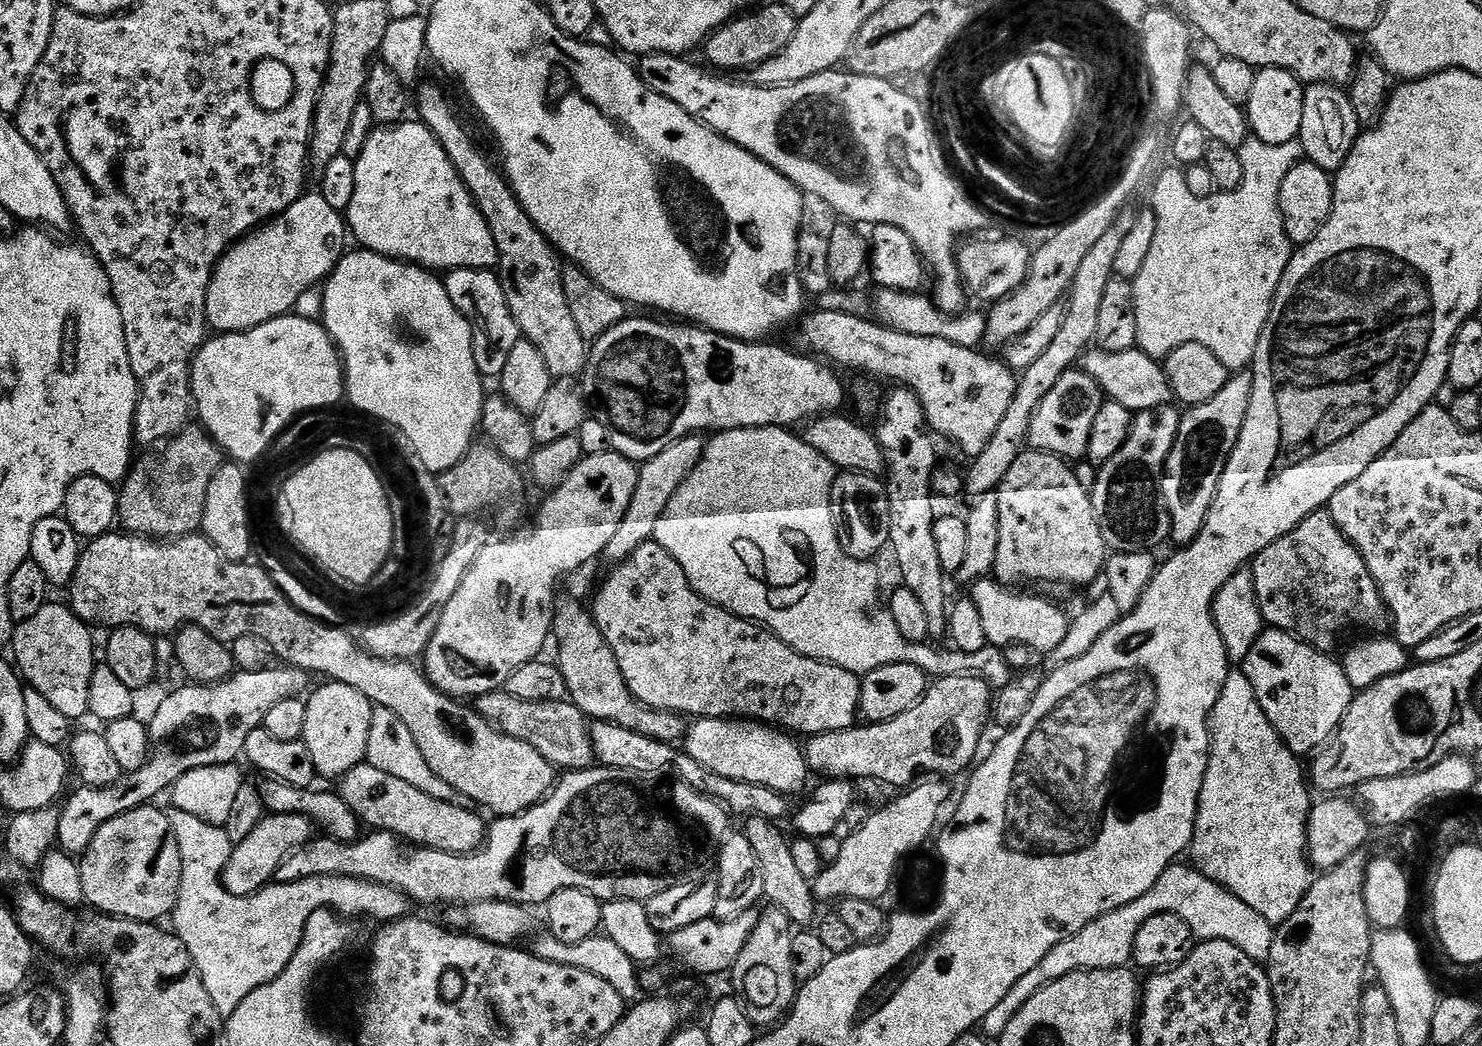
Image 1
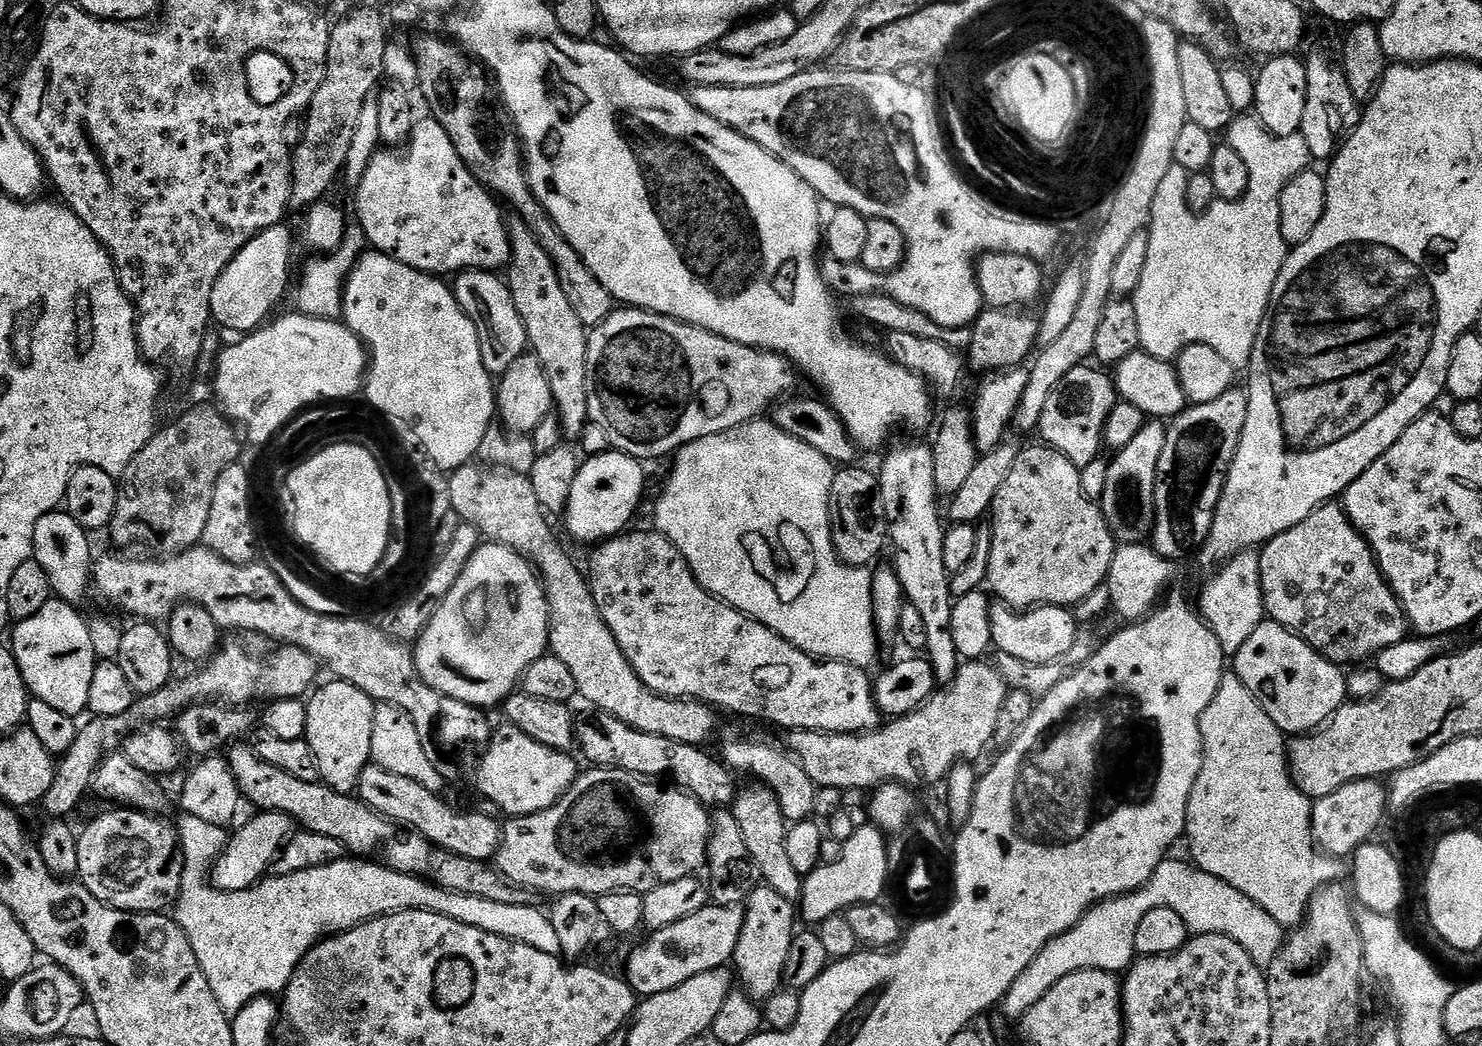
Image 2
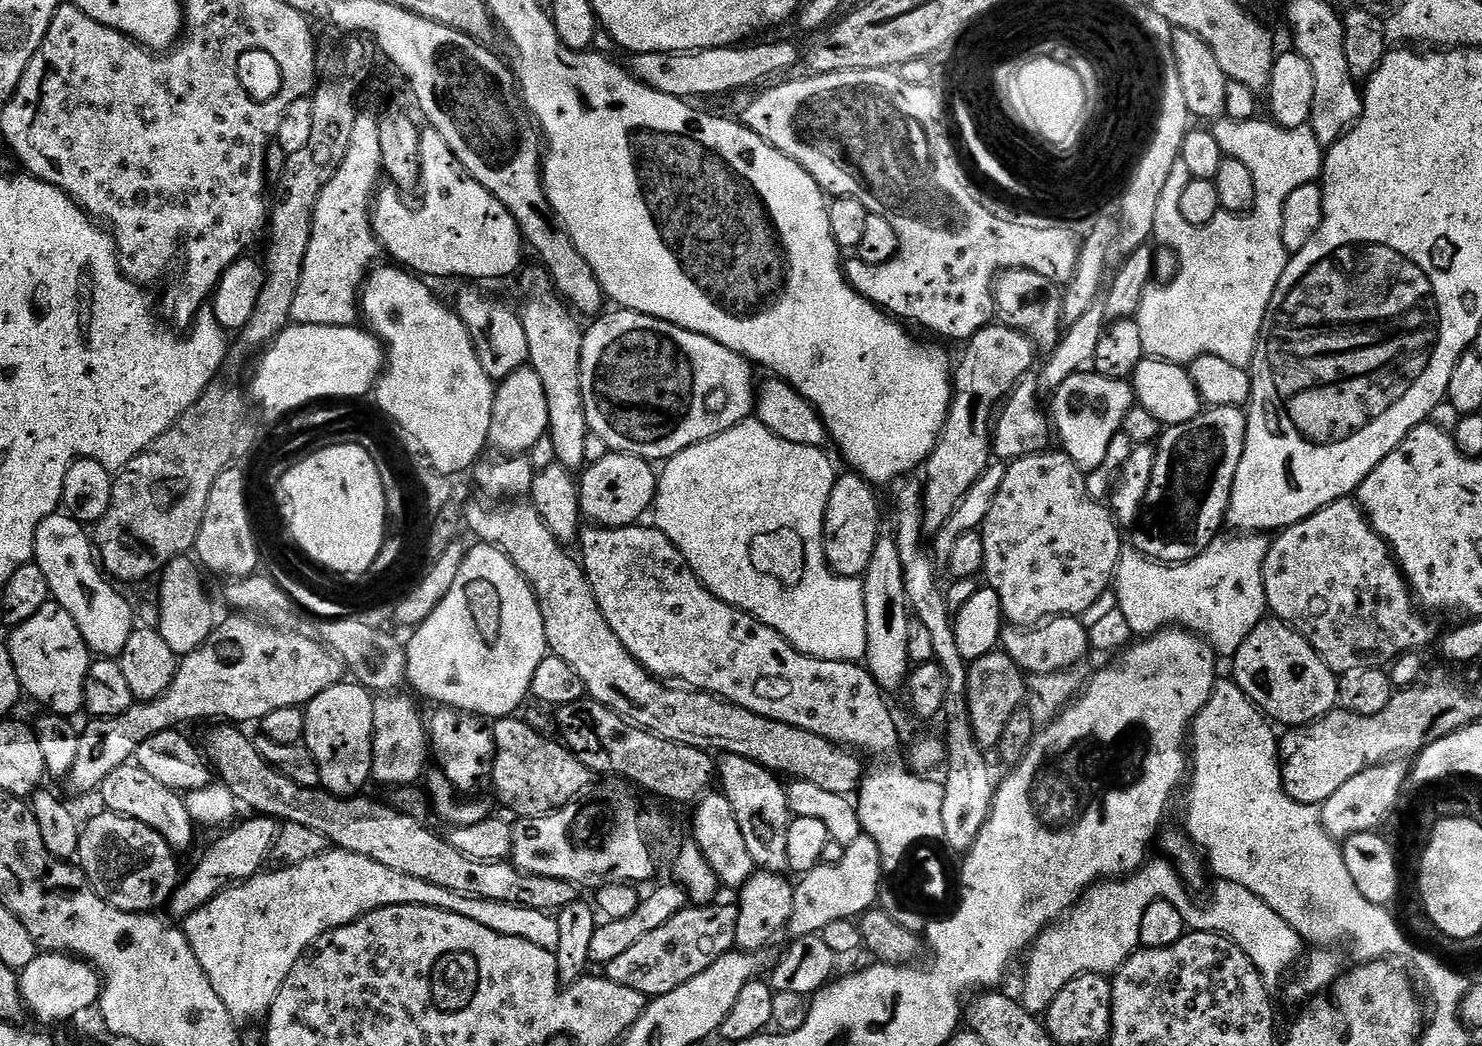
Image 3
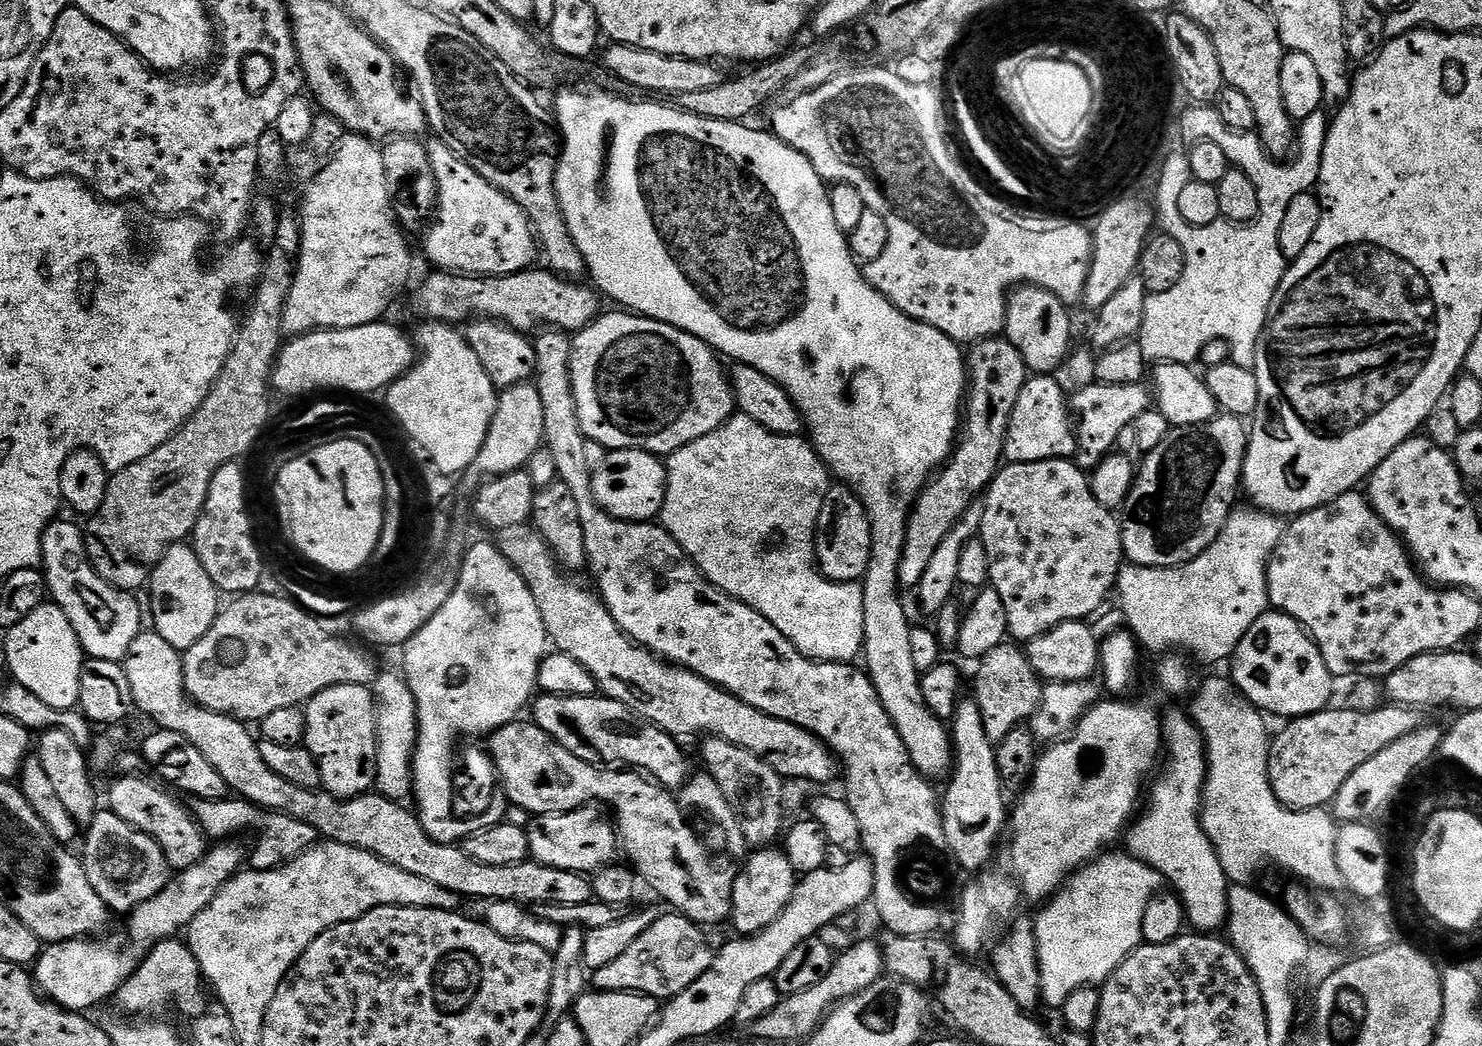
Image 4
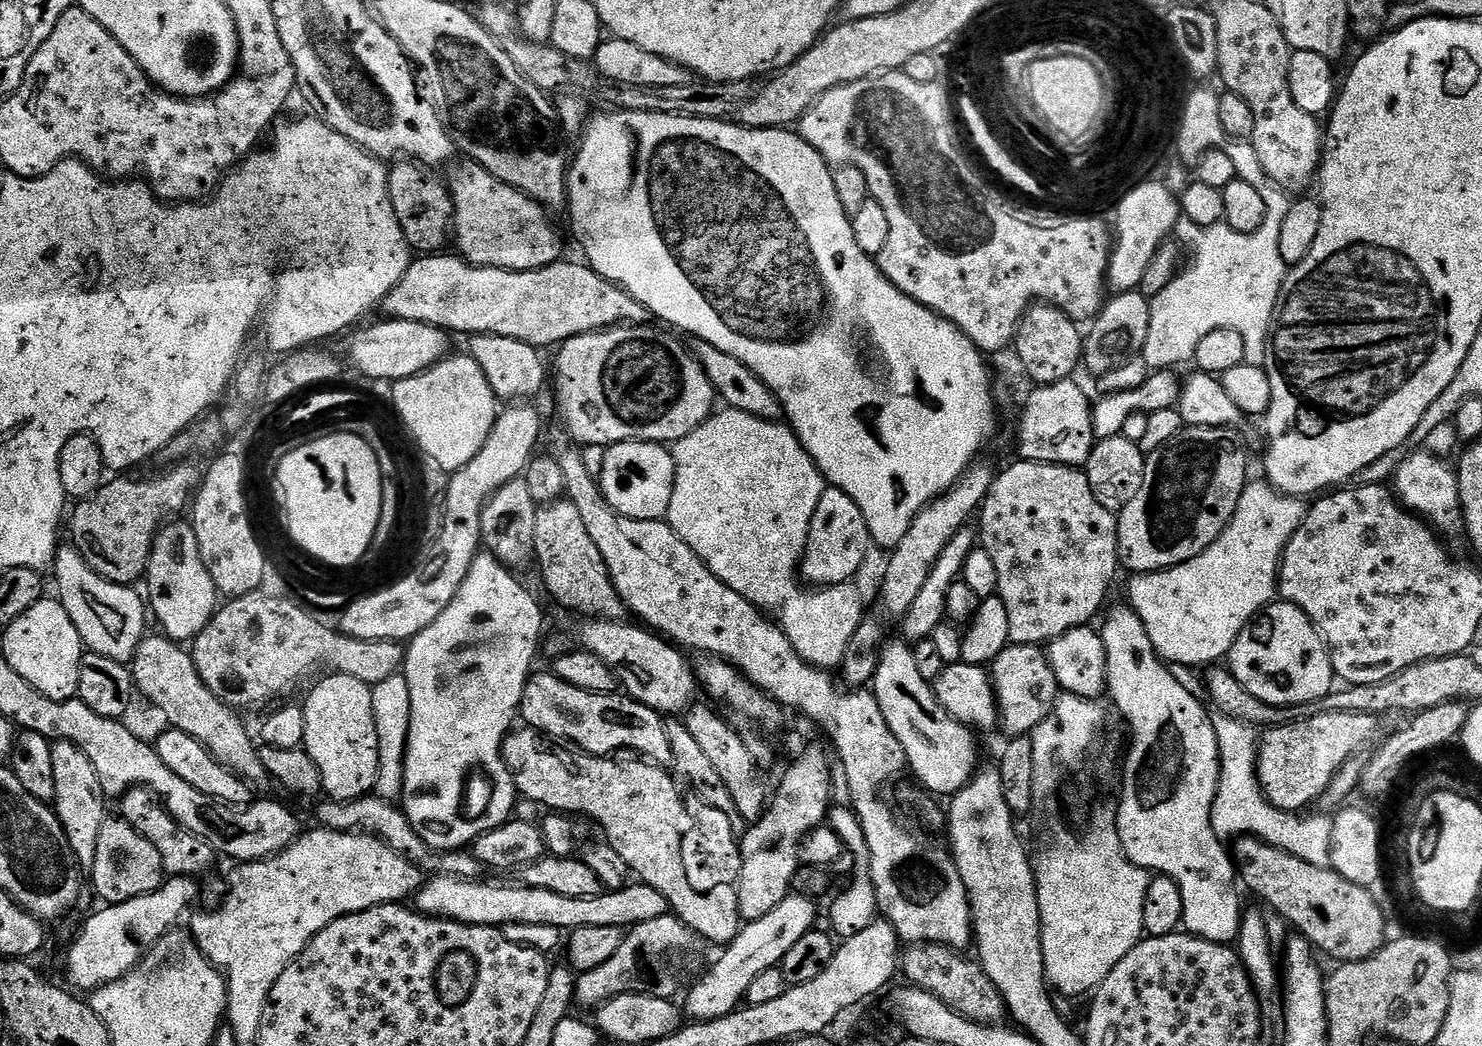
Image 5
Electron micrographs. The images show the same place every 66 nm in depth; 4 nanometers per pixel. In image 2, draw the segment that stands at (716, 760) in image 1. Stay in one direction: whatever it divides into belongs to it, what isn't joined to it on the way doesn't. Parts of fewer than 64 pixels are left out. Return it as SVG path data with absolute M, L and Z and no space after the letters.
M732 738L725 742L720 756L723 763L734 772L753 773L757 781L771 789L779 799L784 819L789 823L809 819L809 816L815 813L818 789L795 757L785 749L780 750L768 742L754 742L750 738Z

